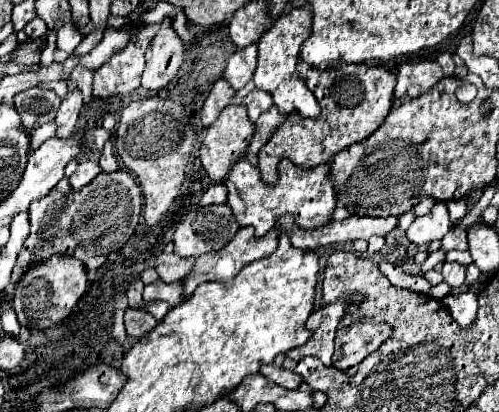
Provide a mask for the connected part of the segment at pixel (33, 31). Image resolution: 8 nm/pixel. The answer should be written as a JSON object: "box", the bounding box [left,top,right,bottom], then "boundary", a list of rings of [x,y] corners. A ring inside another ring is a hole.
{"box":[23,19,47,39],"boundary":[[[33,19],[31,23],[27,23],[27,27],[23,29],[31,39],[37,39],[37,37],[43,37],[45,35],[45,31],[47,31],[47,27],[45,27],[45,23],[41,23],[41,19]]]}

